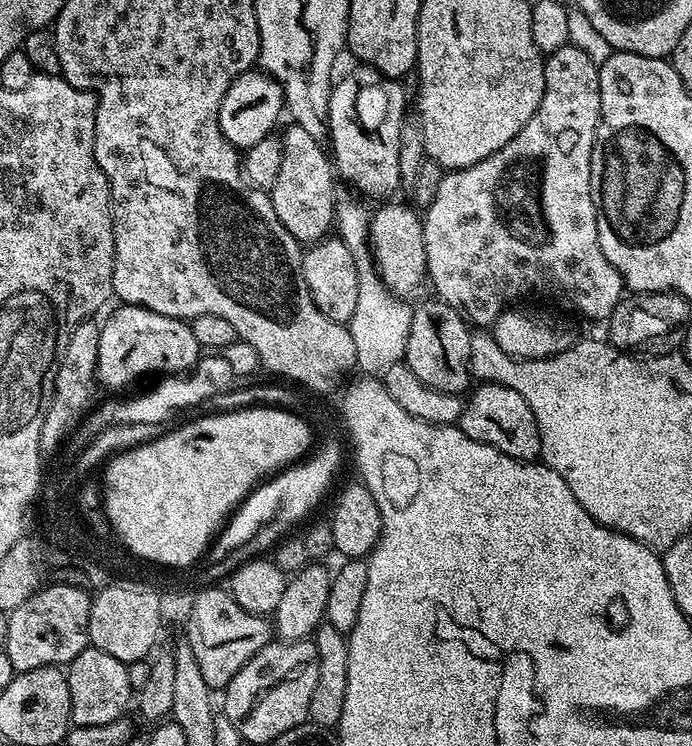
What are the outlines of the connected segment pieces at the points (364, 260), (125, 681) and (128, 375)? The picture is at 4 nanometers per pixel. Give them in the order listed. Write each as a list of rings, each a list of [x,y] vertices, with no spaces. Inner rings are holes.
[[[340,190],[336,193],[334,228],[339,240],[350,250],[350,254],[354,254],[358,274],[358,303],[346,327],[354,338],[359,371],[364,371],[361,372],[364,374],[383,374],[391,364],[399,364],[403,361],[414,308],[411,303],[407,304],[409,302],[407,299],[397,296],[380,281],[380,273],[372,262],[372,250],[368,243],[370,208],[363,204],[365,201],[359,195],[344,191],[348,190]]]
[[[91,646],[82,649],[67,665],[66,675],[70,686],[70,710],[75,726],[102,726],[102,722],[114,722],[114,718],[129,711],[128,703],[133,703],[134,690],[130,686],[128,665],[123,664],[114,654]]]
[[[133,304],[116,306],[108,316],[108,321],[100,324],[98,338],[98,362],[96,363],[96,380],[108,388],[124,388],[135,382],[139,376],[148,376],[151,372],[158,374],[184,374],[201,359],[202,349],[198,338],[194,338],[194,330],[187,320],[175,320],[166,314],[158,314],[154,310],[139,308]]]

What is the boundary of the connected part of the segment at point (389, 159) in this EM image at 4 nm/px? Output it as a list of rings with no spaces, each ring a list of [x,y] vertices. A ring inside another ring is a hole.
[[[396,78],[375,79],[364,80],[361,84],[356,80],[335,81],[332,97],[326,102],[326,113],[332,119],[328,124],[328,136],[332,139],[330,156],[339,179],[353,184],[348,186],[357,193],[388,198],[395,188],[401,187],[398,146],[400,128],[406,119],[404,88]],[[344,120],[352,120],[352,124]]]

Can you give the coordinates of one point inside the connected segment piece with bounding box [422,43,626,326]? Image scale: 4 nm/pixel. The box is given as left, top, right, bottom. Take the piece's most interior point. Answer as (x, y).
(523, 222)

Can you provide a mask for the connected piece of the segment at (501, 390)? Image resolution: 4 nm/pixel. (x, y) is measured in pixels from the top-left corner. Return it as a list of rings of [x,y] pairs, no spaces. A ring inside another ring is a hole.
[[[480,382],[471,389],[472,397],[467,397],[460,412],[459,428],[474,442],[489,444],[515,460],[532,462],[540,456],[540,431],[534,418],[534,410],[526,406],[526,398],[510,386]]]

